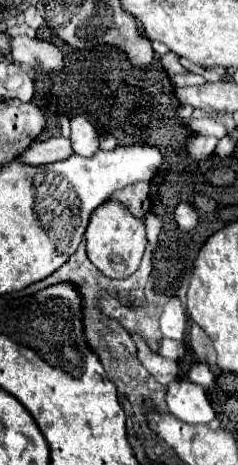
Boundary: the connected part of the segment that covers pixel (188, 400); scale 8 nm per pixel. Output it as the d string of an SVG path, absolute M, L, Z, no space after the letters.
M176 379L168 383L166 403L170 413L184 423L208 425L214 419L214 409L210 407L204 387L188 379Z

